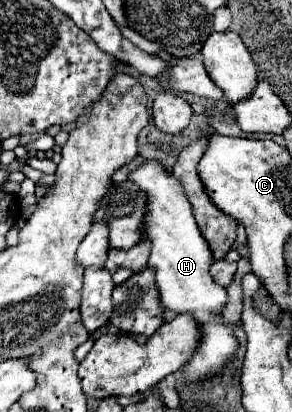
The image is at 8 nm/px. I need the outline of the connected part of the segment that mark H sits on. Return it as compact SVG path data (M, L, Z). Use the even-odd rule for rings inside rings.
M145 159L127 177L145 193L147 211L143 217L141 235L151 243L147 265L155 269L155 285L159 291L161 307L173 313L189 313L197 321L201 331L199 345L185 365L183 377L191 383L203 381L207 375L217 375L219 371L223 371L237 353L239 339L235 337L235 331L241 327L241 323L227 323L223 319L227 291L217 285L209 273L215 259L195 223L191 203L187 201L187 195L183 195L183 183L175 179L173 173L157 159Z

